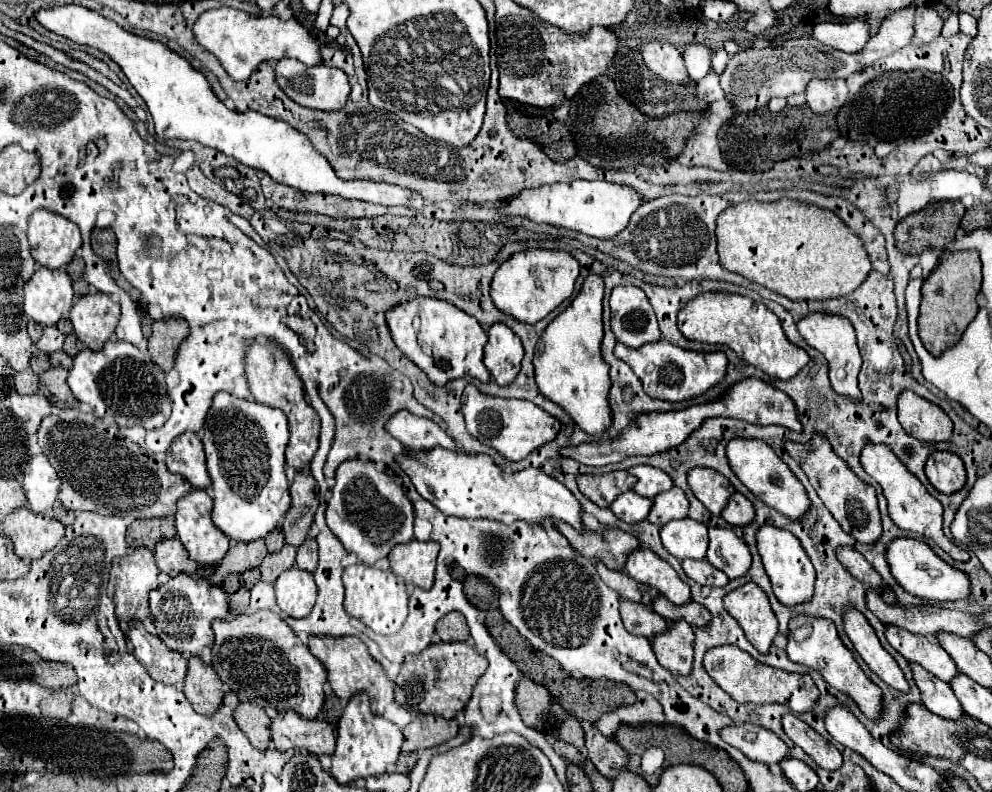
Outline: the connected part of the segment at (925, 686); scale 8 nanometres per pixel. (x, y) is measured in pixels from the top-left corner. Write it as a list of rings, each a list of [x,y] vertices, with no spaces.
[[[910,664],[910,668],[914,672],[914,682],[922,692],[922,702],[930,712],[948,720],[958,720],[964,716],[964,710],[960,710],[960,702],[956,702],[950,684],[938,680],[918,664]]]

